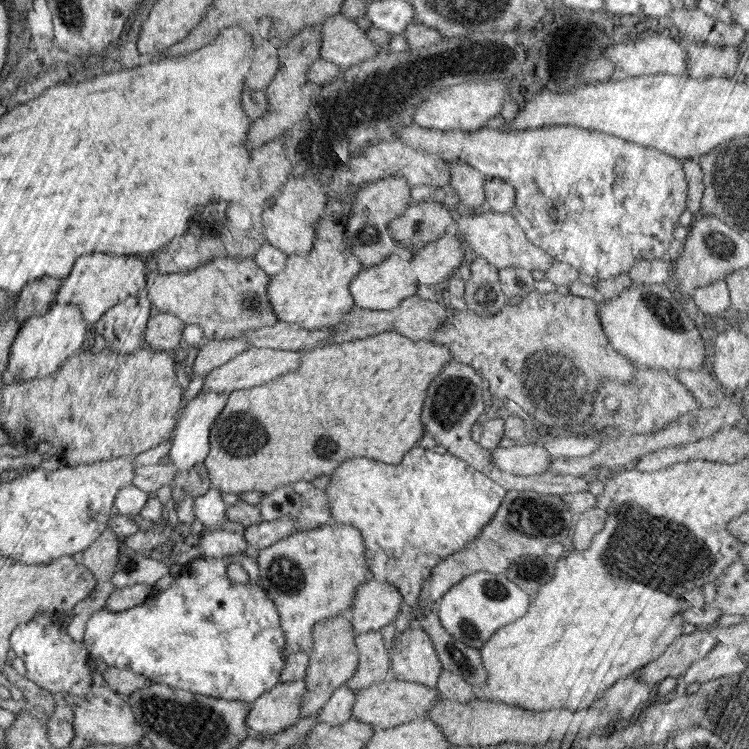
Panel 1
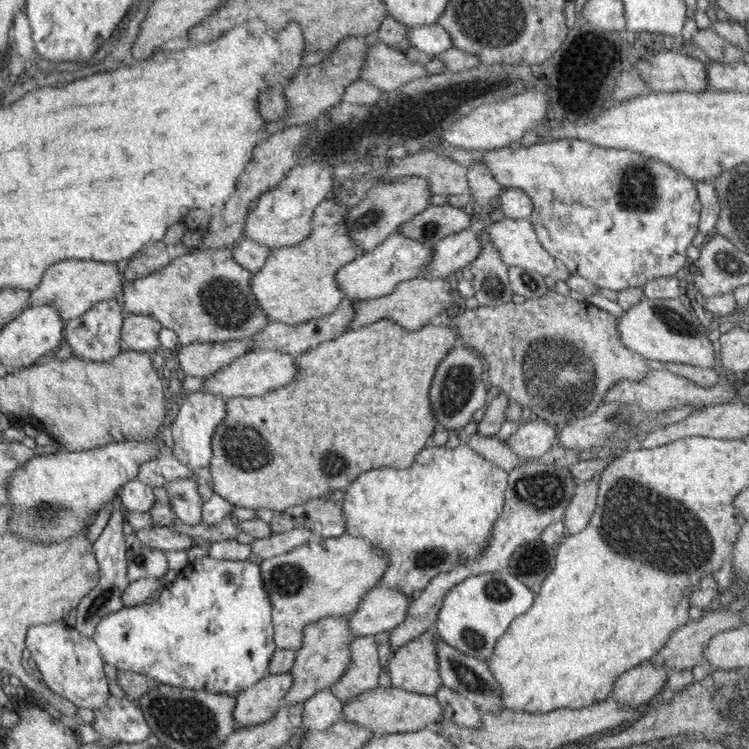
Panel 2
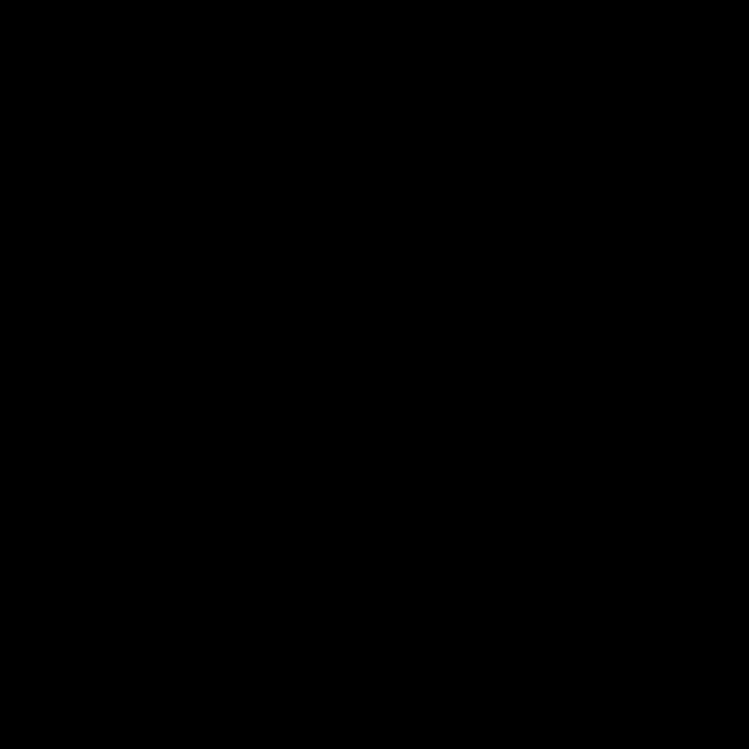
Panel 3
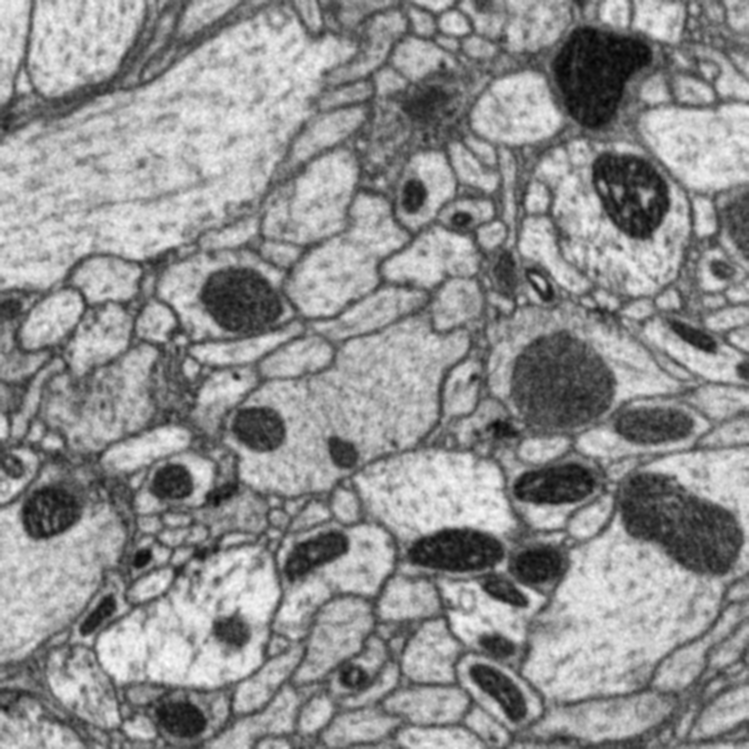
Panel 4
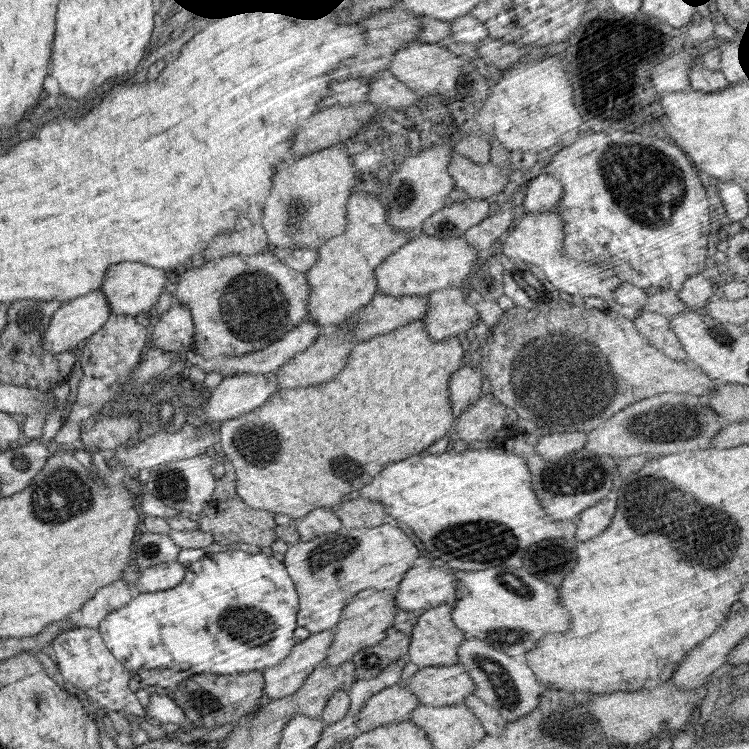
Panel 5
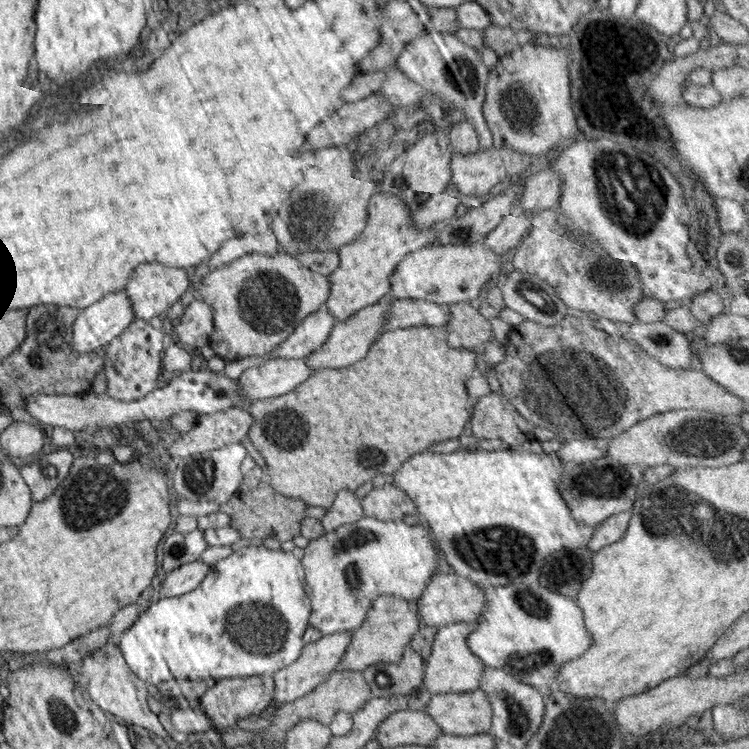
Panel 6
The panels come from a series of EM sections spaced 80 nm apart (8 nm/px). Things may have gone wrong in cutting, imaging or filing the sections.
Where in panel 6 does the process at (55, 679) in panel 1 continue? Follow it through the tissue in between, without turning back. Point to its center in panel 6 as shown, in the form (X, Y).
(111, 683)

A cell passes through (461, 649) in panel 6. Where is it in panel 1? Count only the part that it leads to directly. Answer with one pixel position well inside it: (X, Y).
(415, 658)

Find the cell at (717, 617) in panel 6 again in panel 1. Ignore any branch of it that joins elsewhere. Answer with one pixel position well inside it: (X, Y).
(660, 537)

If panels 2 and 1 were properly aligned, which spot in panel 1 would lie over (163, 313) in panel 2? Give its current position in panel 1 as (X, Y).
(194, 310)

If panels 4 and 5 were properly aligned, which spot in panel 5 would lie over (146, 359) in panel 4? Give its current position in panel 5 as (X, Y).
(152, 368)

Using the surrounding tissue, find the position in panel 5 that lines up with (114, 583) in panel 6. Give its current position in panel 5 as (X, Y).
(92, 573)

